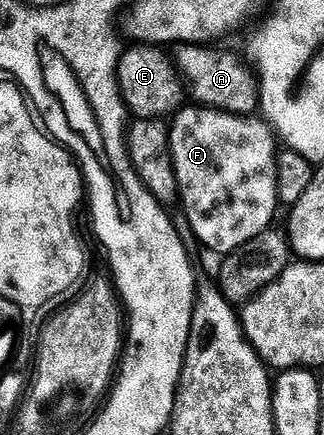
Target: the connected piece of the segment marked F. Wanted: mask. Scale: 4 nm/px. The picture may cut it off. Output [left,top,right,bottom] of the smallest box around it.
[170,108,278,255]

